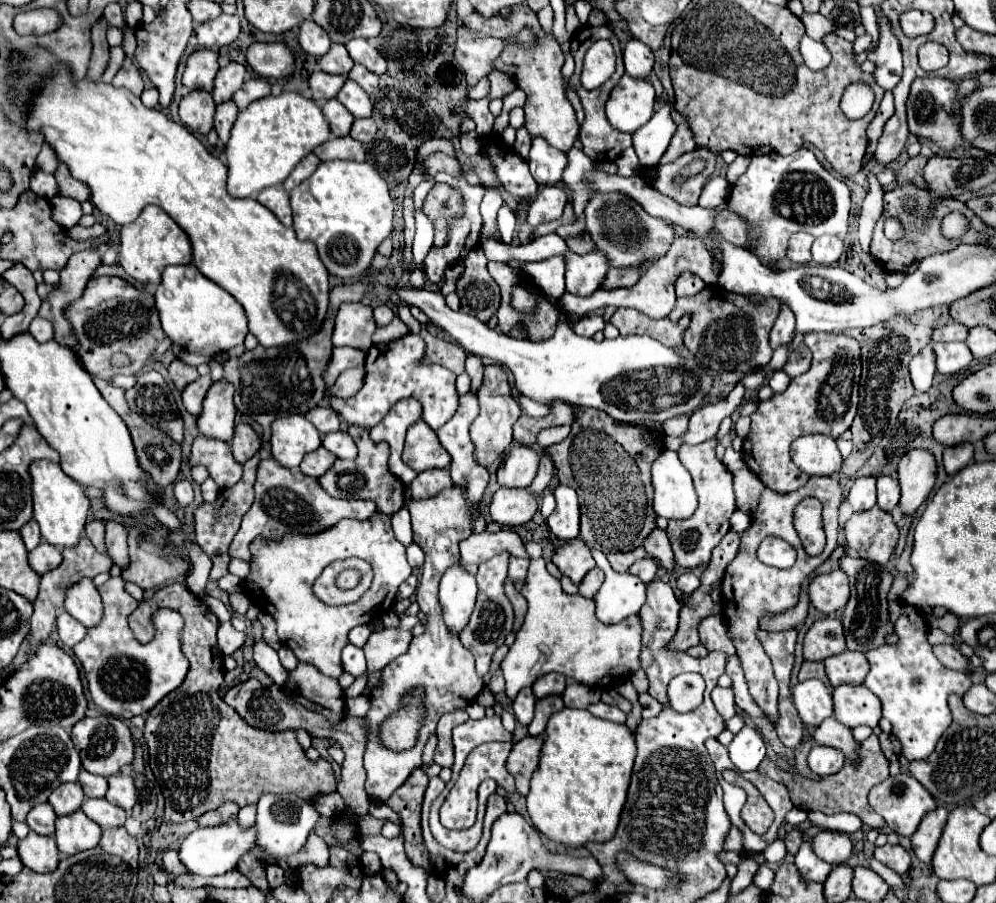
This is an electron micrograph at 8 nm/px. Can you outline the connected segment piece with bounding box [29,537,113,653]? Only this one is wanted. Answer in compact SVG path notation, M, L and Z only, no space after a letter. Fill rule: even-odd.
M81 537L79 545L77 547L71 547L71 549L65 549L63 551L63 563L45 573L41 577L41 585L39 585L39 593L37 593L37 599L33 601L33 617L29 621L29 651L35 653L39 649L39 645L43 645L49 635L53 633L55 629L55 619L57 619L57 611L63 609L63 601L65 601L65 591L69 589L69 585L75 585L77 581L81 581L83 577L89 577L93 579L95 575L103 573L103 571L109 571L113 565L113 561L105 555L105 553L97 553L97 549L93 549L91 541L87 537Z

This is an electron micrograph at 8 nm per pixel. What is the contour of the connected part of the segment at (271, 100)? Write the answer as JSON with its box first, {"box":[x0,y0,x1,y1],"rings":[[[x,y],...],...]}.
{"box":[227,93,331,197],"rings":[[[281,93],[279,97],[269,95],[253,101],[239,113],[227,143],[229,195],[255,197],[261,189],[283,183],[295,165],[329,137],[331,131],[323,111],[311,99],[305,99],[299,93]]]}

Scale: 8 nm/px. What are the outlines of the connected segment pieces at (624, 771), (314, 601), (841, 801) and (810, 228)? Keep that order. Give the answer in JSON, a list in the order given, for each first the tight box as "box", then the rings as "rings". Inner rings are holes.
[{"box":[527,709,635,849],"rings":[[[563,709],[555,713],[545,729],[543,757],[531,779],[531,791],[527,795],[527,809],[533,825],[547,839],[561,843],[565,847],[577,849],[589,841],[601,843],[613,839],[617,831],[621,809],[627,799],[627,789],[631,781],[633,761],[635,761],[635,739],[625,725],[617,725],[605,719],[593,717],[589,711]]]},{"box":[245,513,411,679],"rings":[[[375,513],[367,521],[345,519],[335,527],[317,535],[289,535],[281,541],[255,539],[251,545],[253,561],[251,573],[245,579],[247,597],[263,611],[271,613],[277,621],[279,639],[293,649],[299,661],[315,665],[323,675],[339,679],[343,673],[341,649],[349,643],[347,635],[353,627],[369,623],[375,615],[379,617],[385,609],[389,611],[395,603],[397,587],[411,575],[411,567],[405,557],[405,545],[395,539],[391,529],[391,517]],[[359,557],[373,565],[373,585],[355,603],[331,607],[319,601],[313,593],[313,583],[319,573],[335,559]]]},{"box":[757,735,889,829],"rings":[[[869,735],[865,741],[859,743],[859,761],[847,761],[843,765],[843,769],[839,773],[835,773],[833,777],[823,777],[819,781],[813,781],[813,779],[807,779],[799,773],[787,773],[783,771],[781,767],[777,767],[773,761],[765,759],[757,771],[761,775],[767,775],[775,781],[781,781],[787,785],[787,789],[791,791],[791,801],[797,809],[807,809],[807,811],[823,811],[823,813],[841,813],[841,811],[847,811],[847,813],[855,813],[865,825],[873,827],[873,829],[881,829],[885,825],[885,819],[875,813],[871,809],[871,805],[867,803],[867,795],[869,795],[869,789],[881,781],[885,781],[889,777],[889,761],[885,759],[881,747],[879,747],[879,739],[877,735]]]},{"box":[727,147,851,261],"rings":[[[801,147],[793,155],[777,155],[771,159],[769,155],[751,157],[751,165],[747,173],[743,173],[737,183],[731,187],[731,195],[727,207],[735,213],[743,215],[749,223],[753,223],[753,235],[759,235],[757,247],[753,253],[763,261],[783,261],[789,235],[803,231],[813,237],[821,237],[825,233],[845,237],[849,225],[851,211],[851,189],[831,175],[813,155],[813,151]],[[739,195],[745,195],[745,205],[739,209]]]}]

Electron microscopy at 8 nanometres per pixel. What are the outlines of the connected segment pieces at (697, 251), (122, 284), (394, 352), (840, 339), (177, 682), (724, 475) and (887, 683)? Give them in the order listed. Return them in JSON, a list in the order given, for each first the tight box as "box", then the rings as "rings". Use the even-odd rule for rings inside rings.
[{"box":[559,235,717,319],"rings":[[[681,235],[673,241],[669,253],[657,261],[653,261],[649,265],[649,269],[641,275],[641,279],[629,287],[629,289],[613,289],[613,291],[605,291],[605,289],[597,289],[597,293],[591,293],[589,297],[577,297],[573,293],[565,293],[559,299],[559,305],[563,305],[563,309],[567,313],[577,313],[577,315],[589,315],[601,307],[613,305],[613,307],[631,307],[637,309],[653,319],[661,319],[667,317],[671,313],[671,309],[675,307],[675,281],[683,271],[691,271],[695,275],[699,275],[703,279],[705,285],[717,285],[717,273],[713,271],[713,257],[705,245],[703,239],[695,237],[695,235]]]},{"box":[65,277,173,379],"rings":[[[93,277],[85,287],[83,297],[71,303],[65,315],[79,339],[79,361],[91,375],[101,379],[111,379],[117,373],[137,375],[151,355],[161,353],[161,341],[163,353],[167,353],[173,345],[165,331],[161,335],[161,323],[153,295],[133,287],[129,281],[121,277]],[[117,351],[127,353],[133,359],[133,365],[127,369],[111,369],[109,359]]]},{"box":[329,333,459,429],"rings":[[[409,333],[391,343],[373,345],[365,357],[365,383],[353,397],[329,397],[329,405],[337,415],[341,415],[349,425],[357,425],[363,429],[375,427],[389,409],[405,397],[415,397],[423,405],[423,421],[431,429],[443,427],[453,415],[459,405],[459,393],[455,389],[455,375],[441,365],[421,365],[425,353],[425,343],[419,335]]]},{"box":[741,333,861,493],"rings":[[[807,333],[803,343],[813,351],[809,371],[793,377],[791,385],[783,393],[775,393],[771,399],[757,403],[757,411],[749,415],[751,431],[741,449],[745,465],[777,493],[797,491],[809,479],[809,475],[799,471],[791,461],[791,443],[809,433],[821,433],[837,439],[851,427],[857,413],[861,377],[859,341],[841,333]]]},{"box":[73,577,189,719],"rings":[[[113,577],[99,587],[99,593],[105,607],[103,621],[73,647],[73,653],[85,669],[93,701],[105,713],[123,719],[147,715],[167,693],[181,687],[181,681],[189,671],[189,661],[181,653],[180,636],[184,619],[171,609],[157,611],[153,617],[155,636],[143,645],[133,637],[127,623],[127,617],[135,611],[135,599],[125,591],[125,581],[121,577]]]},{"box":[667,439,735,567],"rings":[[[709,439],[699,445],[681,445],[679,459],[685,465],[685,469],[691,473],[695,491],[699,495],[699,507],[697,511],[685,519],[685,521],[669,521],[667,537],[671,541],[675,561],[679,567],[699,567],[707,565],[711,559],[713,547],[723,539],[723,535],[729,531],[729,519],[735,511],[735,495],[733,495],[733,475],[727,471],[727,467],[715,457],[717,441]]]},{"box":[865,603,973,761],"rings":[[[901,603],[901,617],[895,621],[895,631],[899,635],[899,645],[881,645],[865,653],[871,665],[865,687],[881,699],[883,717],[893,725],[891,733],[901,743],[901,755],[907,761],[915,761],[929,757],[941,739],[941,733],[951,725],[951,711],[947,707],[949,695],[955,693],[963,697],[973,683],[969,675],[951,671],[937,661],[933,647],[927,641],[929,625],[917,607]]]}]

